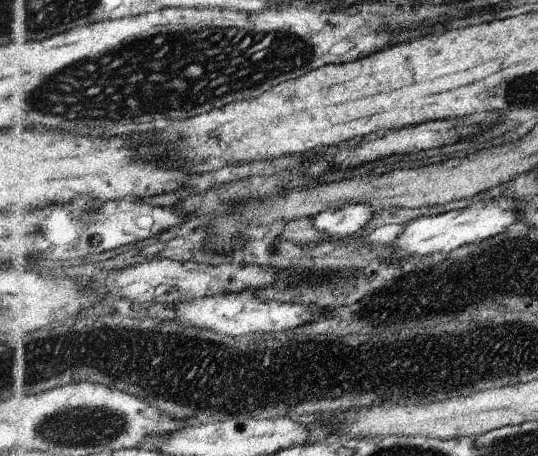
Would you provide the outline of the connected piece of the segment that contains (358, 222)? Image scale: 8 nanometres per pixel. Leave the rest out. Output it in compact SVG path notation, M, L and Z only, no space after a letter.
M350 203L322 211L314 218L313 225L326 237L352 235L372 218L374 211L368 203Z

